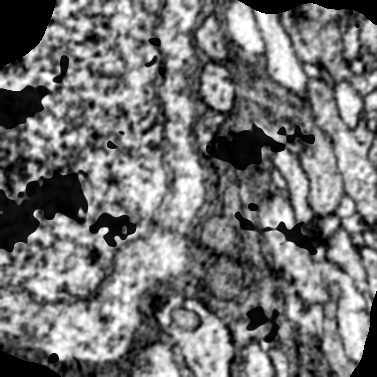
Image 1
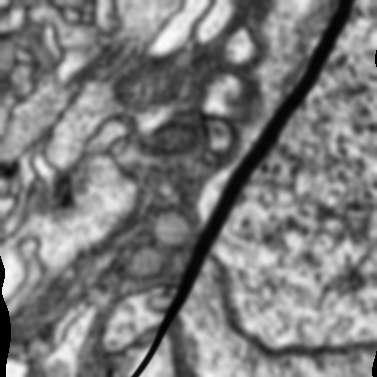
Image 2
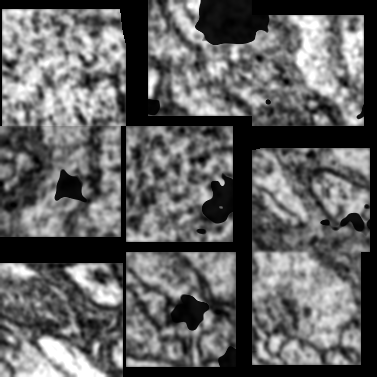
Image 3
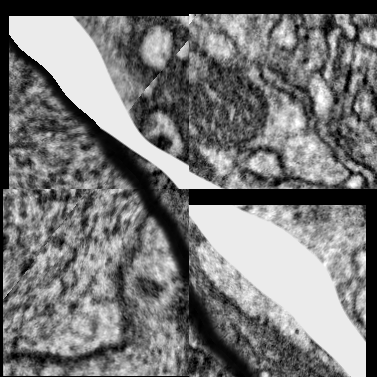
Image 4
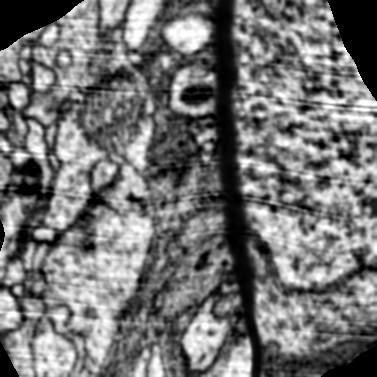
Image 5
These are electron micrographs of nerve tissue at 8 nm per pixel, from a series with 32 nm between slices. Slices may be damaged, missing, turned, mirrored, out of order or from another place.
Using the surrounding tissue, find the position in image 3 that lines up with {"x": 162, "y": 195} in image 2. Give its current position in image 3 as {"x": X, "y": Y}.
{"x": 254, "y": 67}

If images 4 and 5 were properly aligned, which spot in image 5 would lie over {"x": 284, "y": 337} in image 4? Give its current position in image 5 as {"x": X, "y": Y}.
{"x": 113, "y": 330}

